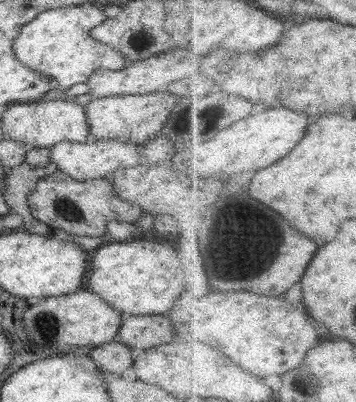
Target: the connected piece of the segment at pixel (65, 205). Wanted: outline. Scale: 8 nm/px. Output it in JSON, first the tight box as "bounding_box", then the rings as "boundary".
{"bounding_box":[27,170,144,237],"boundary":[[[60,170],[38,180],[27,200],[31,215],[36,220],[54,230],[64,230],[76,236],[99,237],[106,234],[107,225],[111,221],[134,224],[144,216],[140,205],[122,199],[114,191],[110,177],[80,181]]]}

